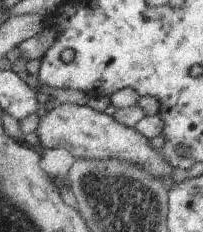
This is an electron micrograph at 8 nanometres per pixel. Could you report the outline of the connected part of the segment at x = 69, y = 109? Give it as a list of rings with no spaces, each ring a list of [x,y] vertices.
[[[55,102],[47,105],[46,111],[39,117],[34,132],[37,144],[45,149],[63,149],[70,152],[74,159],[115,159],[140,164],[150,175],[164,180],[164,187],[170,189],[174,183],[169,178],[169,170],[175,169],[161,156],[160,148],[152,150],[145,139],[133,127],[126,127],[112,119],[113,116],[95,111],[87,105]]]

